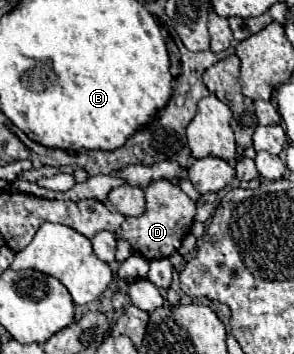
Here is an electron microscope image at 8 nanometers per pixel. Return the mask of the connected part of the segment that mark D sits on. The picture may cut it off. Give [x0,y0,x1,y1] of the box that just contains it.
[115,181,193,261]

